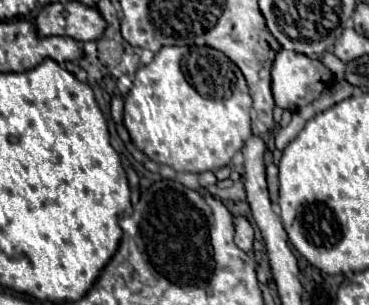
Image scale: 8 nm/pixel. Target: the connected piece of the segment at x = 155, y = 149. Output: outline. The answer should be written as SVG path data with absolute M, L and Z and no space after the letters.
M161 47L149 65L137 69L133 87L125 97L123 123L135 147L151 161L169 165L175 171L203 173L229 165L231 157L241 151L251 137L251 103L243 73L221 51L211 47L205 47L205 51L191 47Z

